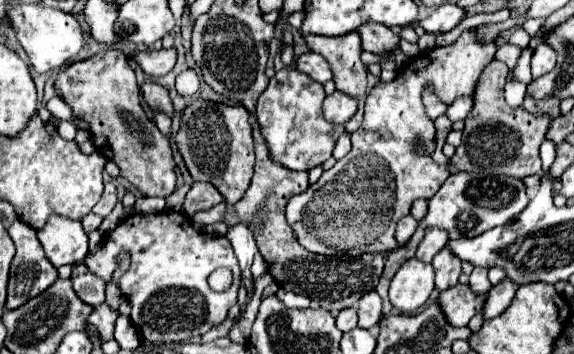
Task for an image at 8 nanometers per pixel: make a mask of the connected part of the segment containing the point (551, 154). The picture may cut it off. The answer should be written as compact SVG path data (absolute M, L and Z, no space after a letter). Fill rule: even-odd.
M545 139L540 147L540 157L542 161L542 170L544 173L548 173L548 170L550 169L555 156L555 146L553 142Z

